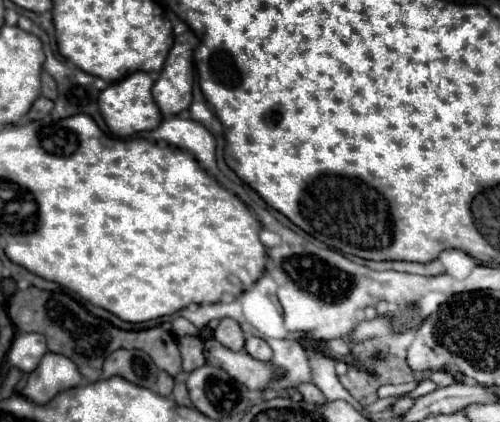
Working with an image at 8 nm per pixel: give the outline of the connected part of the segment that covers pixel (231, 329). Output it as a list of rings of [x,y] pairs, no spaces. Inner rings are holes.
[[[222,319],[220,325],[214,329],[214,339],[232,351],[244,349],[244,333],[234,319]]]

